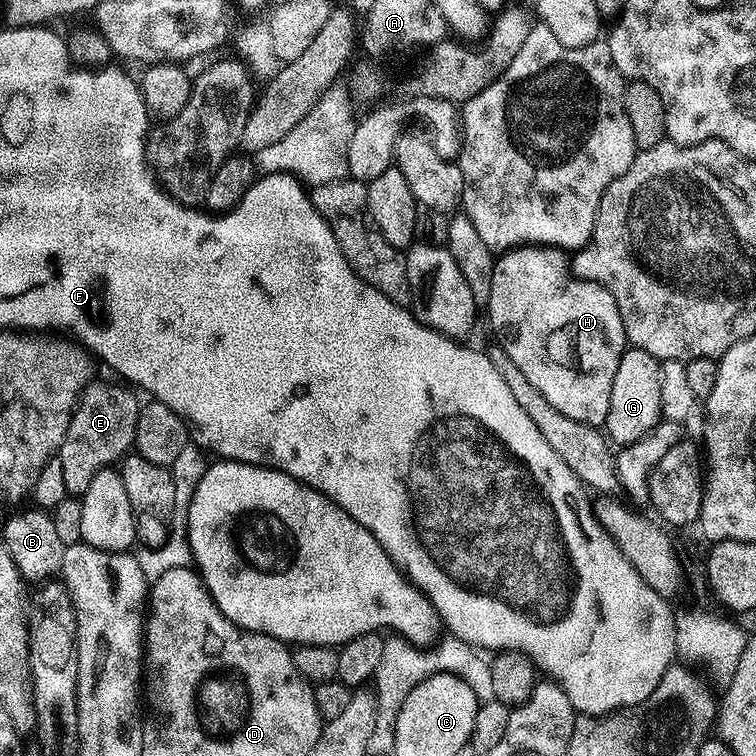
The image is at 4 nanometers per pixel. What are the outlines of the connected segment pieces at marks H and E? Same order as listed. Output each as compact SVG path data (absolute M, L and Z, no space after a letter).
M538 244L507 249L497 259L492 271L490 294L486 301L488 320L496 331L495 338L503 345L511 361L526 374L526 379L566 418L600 428L610 410L610 390L614 390L614 374L626 347L622 318L614 298L593 280L579 280L572 275L570 256L563 248Z
M89 382L76 401L66 438L58 453L62 474L66 474L66 490L69 494L83 494L98 470L113 467L117 461L129 455L136 443L136 427L141 409L141 405L136 404L137 393L120 382L96 383Z

